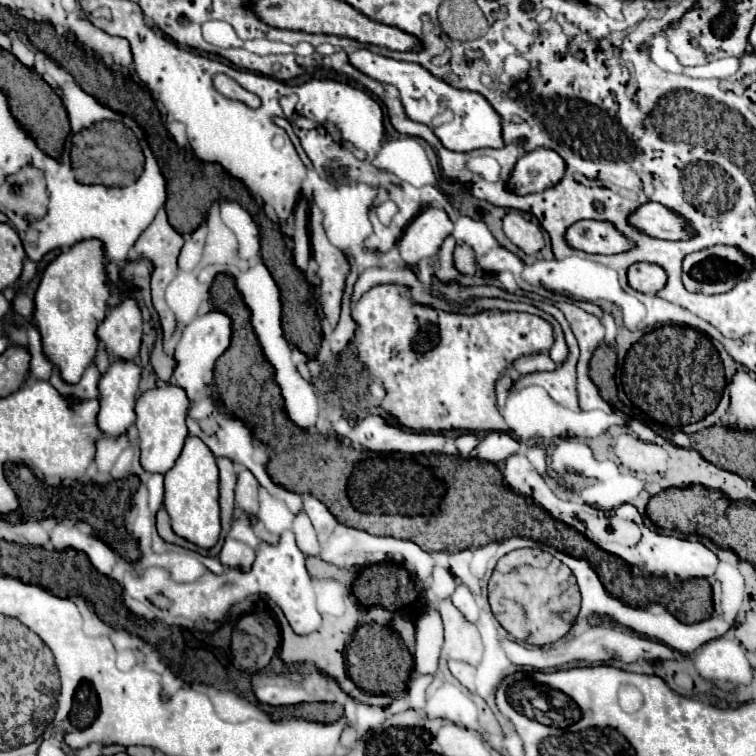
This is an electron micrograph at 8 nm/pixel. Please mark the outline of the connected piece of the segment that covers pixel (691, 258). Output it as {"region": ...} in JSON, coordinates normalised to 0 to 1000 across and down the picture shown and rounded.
{"region":[[[942,325],[942,328],[934,328],[934,331],[915,333],[902,344],[902,376],[910,386],[952,389],[952,386],[968,384],[974,378],[974,373],[989,368],[992,354],[995,354],[995,344],[989,344],[976,328]]]}

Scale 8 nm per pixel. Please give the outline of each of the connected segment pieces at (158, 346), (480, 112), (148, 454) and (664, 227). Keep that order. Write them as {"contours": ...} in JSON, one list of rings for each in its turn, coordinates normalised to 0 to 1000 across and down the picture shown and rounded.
{"contours":[[[[214,444],[206,447],[204,463],[201,463],[201,468],[198,468],[198,481],[201,481],[204,495],[206,495],[209,503],[222,505],[222,503],[228,500],[228,487],[230,487],[233,479],[228,476],[228,471],[220,471],[220,468],[214,466]]],[[[468,66],[460,71],[460,82],[476,93],[479,98],[500,106],[505,111],[521,111],[529,119],[529,132],[534,148],[542,159],[563,164],[582,183],[587,196],[601,201],[624,201],[632,196],[664,196],[664,175],[661,175],[661,153],[646,138],[640,127],[622,119],[606,119],[587,106],[574,103],[566,93],[548,82],[532,82],[521,77],[511,77],[495,71],[489,66]]],[[[209,508],[206,513],[190,519],[180,532],[180,566],[185,579],[185,614],[193,624],[222,624],[241,598],[243,582],[249,577],[246,542],[251,540],[249,526],[238,513],[228,508]]],[[[854,267],[844,272],[831,286],[831,294],[841,304],[870,317],[905,317],[915,312],[905,291],[899,291],[899,286],[894,286],[892,280],[884,280],[884,275],[870,267]]]]}

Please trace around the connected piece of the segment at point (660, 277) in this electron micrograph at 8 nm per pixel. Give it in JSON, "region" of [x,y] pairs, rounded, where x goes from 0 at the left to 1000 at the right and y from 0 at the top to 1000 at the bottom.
{"region":[[[854,347],[836,349],[828,365],[831,365],[831,376],[839,384],[854,389],[868,389],[881,376],[881,360],[868,349],[854,349]]]}

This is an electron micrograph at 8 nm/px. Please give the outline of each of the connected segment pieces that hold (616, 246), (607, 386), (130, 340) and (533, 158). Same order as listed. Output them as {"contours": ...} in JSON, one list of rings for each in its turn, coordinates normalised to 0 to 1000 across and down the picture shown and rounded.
{"contours":[[[[765,291],[749,304],[746,315],[754,328],[780,336],[820,336],[836,325],[810,296],[788,291]]],[[[796,455],[794,460],[788,460],[780,476],[780,500],[791,511],[794,524],[810,537],[817,534],[817,513],[812,492],[815,492],[815,466],[807,458]]],[[[169,394],[148,407],[130,431],[130,450],[138,455],[143,471],[156,476],[177,476],[185,466],[188,418],[183,402]]],[[[709,196],[685,209],[672,235],[672,249],[688,259],[717,254],[735,243],[741,233],[746,233],[746,212],[725,196]]]]}

